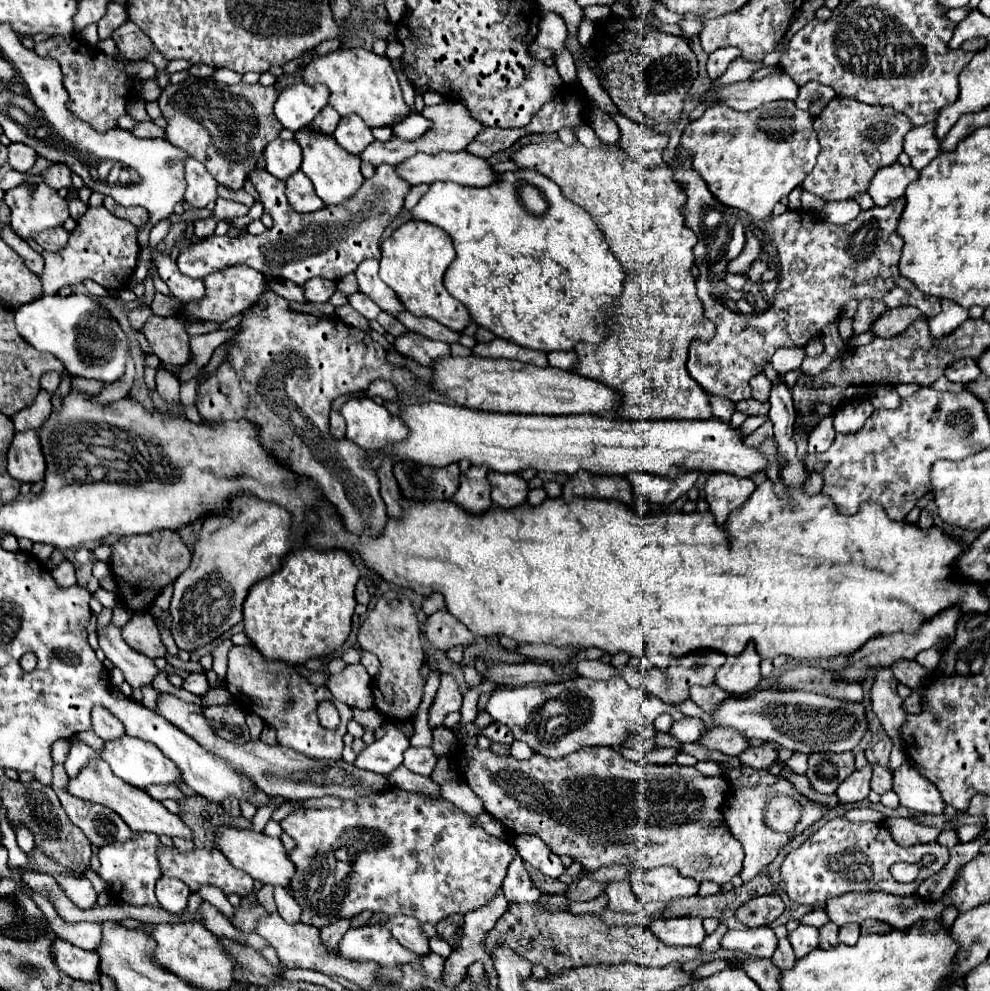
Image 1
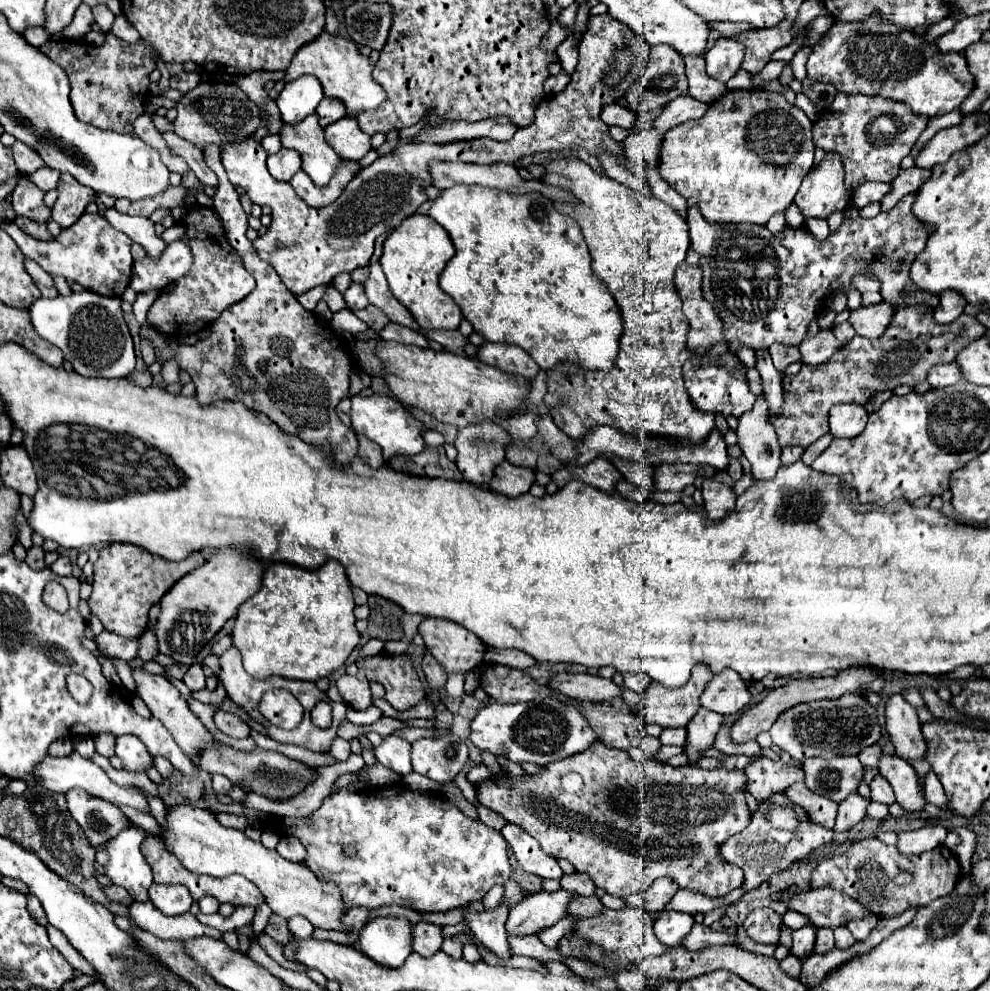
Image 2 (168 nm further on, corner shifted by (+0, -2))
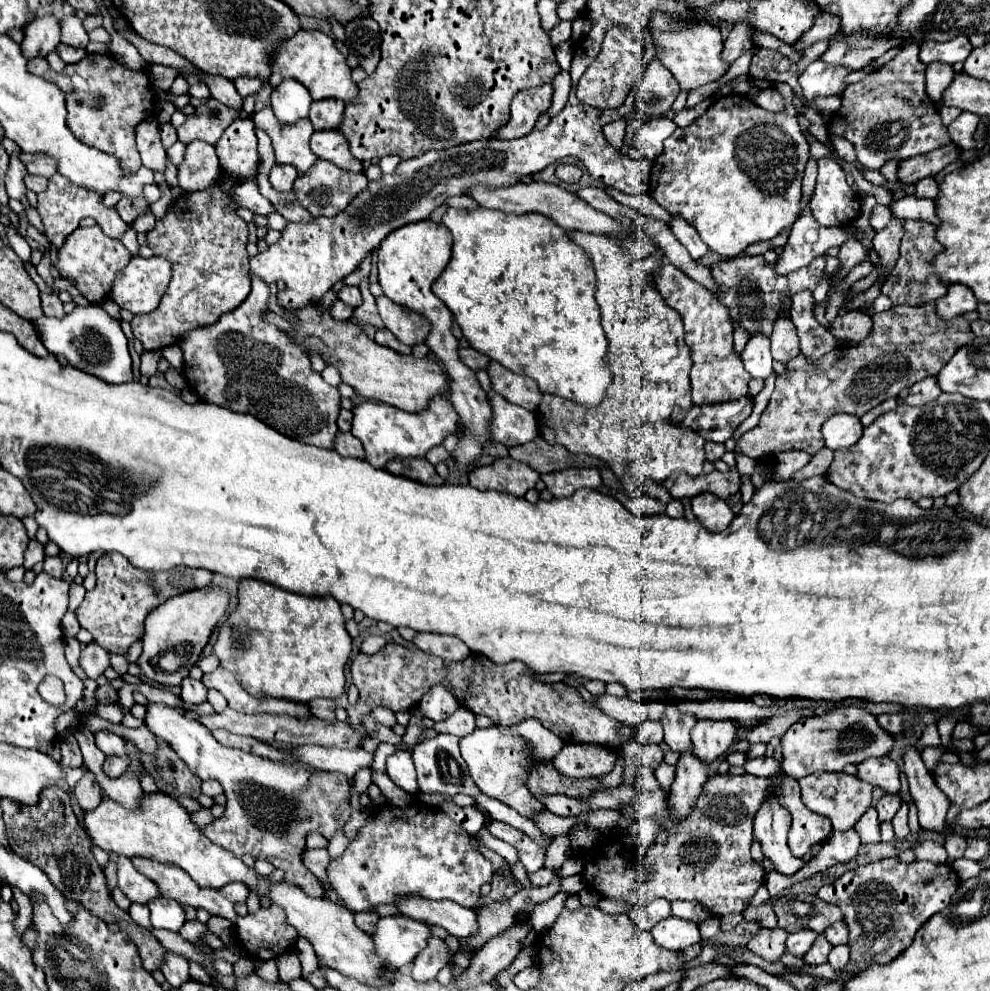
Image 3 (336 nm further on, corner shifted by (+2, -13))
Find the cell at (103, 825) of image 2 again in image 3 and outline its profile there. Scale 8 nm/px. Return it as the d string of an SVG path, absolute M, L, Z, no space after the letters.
M87 773L75 787L73 797L77 799L81 811L93 811L97 803L101 803L101 787L95 781L93 773Z

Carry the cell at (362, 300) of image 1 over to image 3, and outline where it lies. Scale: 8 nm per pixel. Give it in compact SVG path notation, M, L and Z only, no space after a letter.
M343 287L341 291L339 291L339 299L345 303L345 305L349 305L349 307L359 307L361 305L361 291L357 289L357 287Z

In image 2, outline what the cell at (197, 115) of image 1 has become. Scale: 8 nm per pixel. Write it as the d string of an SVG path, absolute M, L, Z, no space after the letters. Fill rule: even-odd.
M201 82L197 88L189 90L183 100L177 102L177 120L175 124L175 134L193 142L195 146L199 146L201 150L207 144L217 144L223 146L227 142L233 140L243 140L247 136L251 136L263 122L267 122L271 134L277 134L281 128L281 114L279 108L275 104L275 100L267 100L265 104L267 110L267 118L263 120L261 110L245 96L245 92L237 86L237 84L211 84L211 82ZM233 130L235 130L235 138L233 138Z

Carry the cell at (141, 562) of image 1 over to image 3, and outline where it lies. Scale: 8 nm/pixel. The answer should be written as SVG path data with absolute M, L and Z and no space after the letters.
M105 553L103 557L99 557L95 575L97 587L93 591L87 591L85 601L77 607L75 613L81 627L93 635L93 641L113 655L127 655L129 647L143 635L143 623L151 609L179 593L207 587L213 577L213 573L207 569L191 567L173 567L169 571L143 571L133 567L119 553Z

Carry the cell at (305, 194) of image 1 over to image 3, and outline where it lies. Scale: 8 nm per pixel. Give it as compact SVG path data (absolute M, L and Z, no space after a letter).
M319 159L309 173L297 177L297 181L295 181L295 185L293 185L293 191L295 191L297 199L299 199L299 203L301 203L313 217L321 217L321 215L333 217L333 215L337 215L339 211L343 211L343 209L349 205L351 197L357 195L357 191L363 191L365 187L367 187L367 177L365 177L365 173L349 173L349 171L345 171L345 169L335 167L333 163L327 163L327 161Z

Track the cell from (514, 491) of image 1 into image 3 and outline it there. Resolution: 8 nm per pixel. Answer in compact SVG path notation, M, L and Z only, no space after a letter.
M511 457L497 459L491 465L477 467L469 475L469 483L481 491L493 489L493 491L503 491L513 497L525 497L529 489L535 487L539 481L539 473L531 469L525 463L519 463Z

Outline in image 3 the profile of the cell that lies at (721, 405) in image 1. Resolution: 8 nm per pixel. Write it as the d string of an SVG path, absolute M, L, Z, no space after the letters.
M707 441L707 443L705 443L705 451L707 451L707 459L709 459L709 461L717 461L717 459L723 457L725 445L723 445L723 443L711 443L711 441Z

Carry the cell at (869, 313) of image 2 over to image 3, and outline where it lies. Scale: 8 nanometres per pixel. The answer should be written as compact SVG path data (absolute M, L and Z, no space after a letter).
M849 311L845 315L839 315L831 323L831 333L841 341L861 343L865 337L869 337L871 329L873 329L873 319L861 311Z

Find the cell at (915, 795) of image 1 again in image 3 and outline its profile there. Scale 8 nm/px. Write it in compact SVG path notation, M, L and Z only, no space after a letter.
M873 757L869 761L863 761L857 765L859 773L857 777L881 787L885 793L899 793L901 783L899 783L899 767L889 759L889 757Z

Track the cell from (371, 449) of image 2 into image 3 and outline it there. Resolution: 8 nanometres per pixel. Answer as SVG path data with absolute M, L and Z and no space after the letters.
M337 433L335 437L335 451L343 457L355 457L355 459L365 459L365 449L357 437L351 433Z

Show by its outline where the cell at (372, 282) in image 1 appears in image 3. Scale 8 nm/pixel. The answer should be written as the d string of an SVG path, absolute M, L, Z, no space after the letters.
M385 295L377 297L377 307L385 327L405 345L413 347L417 343L423 343L431 331L431 325L425 317L389 301Z

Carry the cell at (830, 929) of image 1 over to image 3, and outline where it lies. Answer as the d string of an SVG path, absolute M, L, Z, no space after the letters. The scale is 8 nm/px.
M817 937L815 943L813 943L813 947L809 949L809 953L803 957L803 961L805 961L807 965L825 963L825 961L827 961L827 955L829 955L829 951L831 951L831 947L833 947L833 945L831 945L825 937Z

